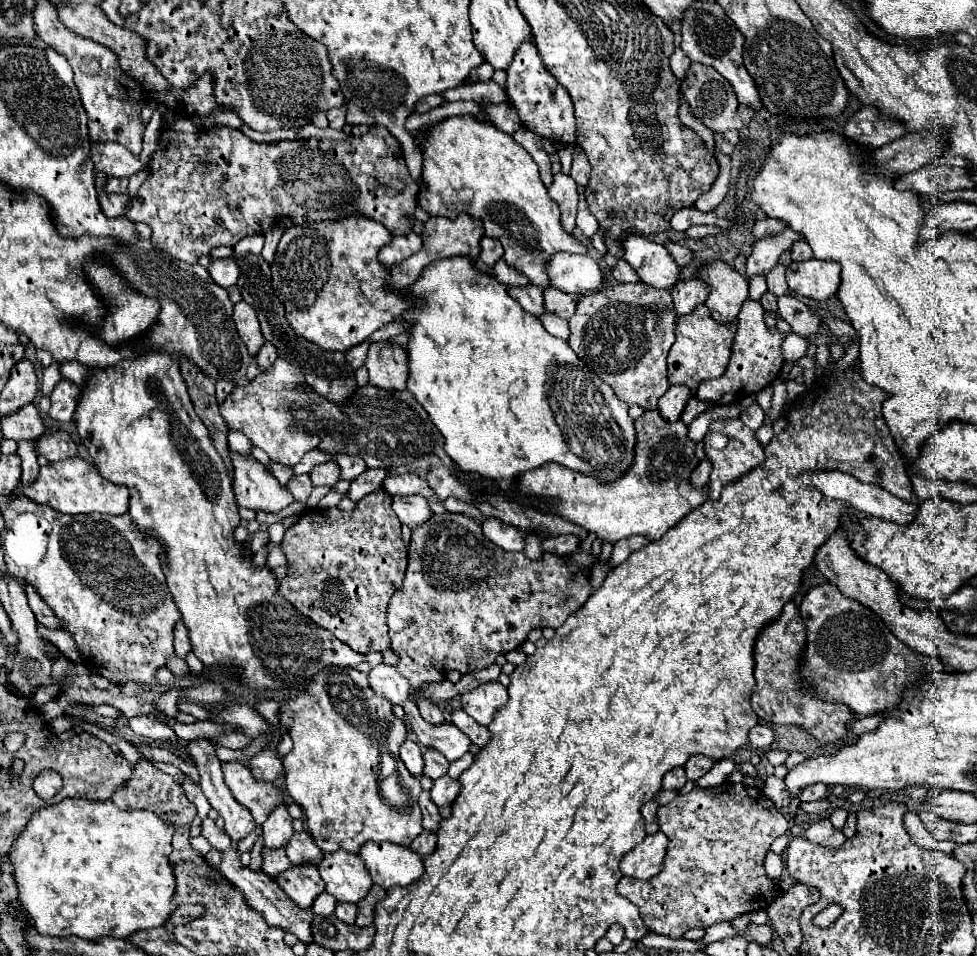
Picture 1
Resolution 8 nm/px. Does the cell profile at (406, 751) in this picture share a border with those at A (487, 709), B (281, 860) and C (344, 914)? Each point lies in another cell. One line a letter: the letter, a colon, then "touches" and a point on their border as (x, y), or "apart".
A: apart
B: apart
C: apart

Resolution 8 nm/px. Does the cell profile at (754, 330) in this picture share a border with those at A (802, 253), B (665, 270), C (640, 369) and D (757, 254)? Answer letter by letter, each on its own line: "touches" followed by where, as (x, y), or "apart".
A: apart
B: apart
C: apart
D: apart

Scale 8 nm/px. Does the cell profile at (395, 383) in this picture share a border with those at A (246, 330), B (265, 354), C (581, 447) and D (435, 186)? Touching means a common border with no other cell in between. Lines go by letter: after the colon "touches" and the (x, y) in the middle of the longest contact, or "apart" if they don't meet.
A: apart
B: apart
C: touches (408, 367)
D: apart

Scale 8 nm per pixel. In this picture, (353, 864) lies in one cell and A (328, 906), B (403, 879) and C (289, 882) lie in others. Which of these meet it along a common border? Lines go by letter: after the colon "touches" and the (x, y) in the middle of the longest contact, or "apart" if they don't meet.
A: touches (331, 895)
B: touches (367, 868)
C: touches (321, 878)

